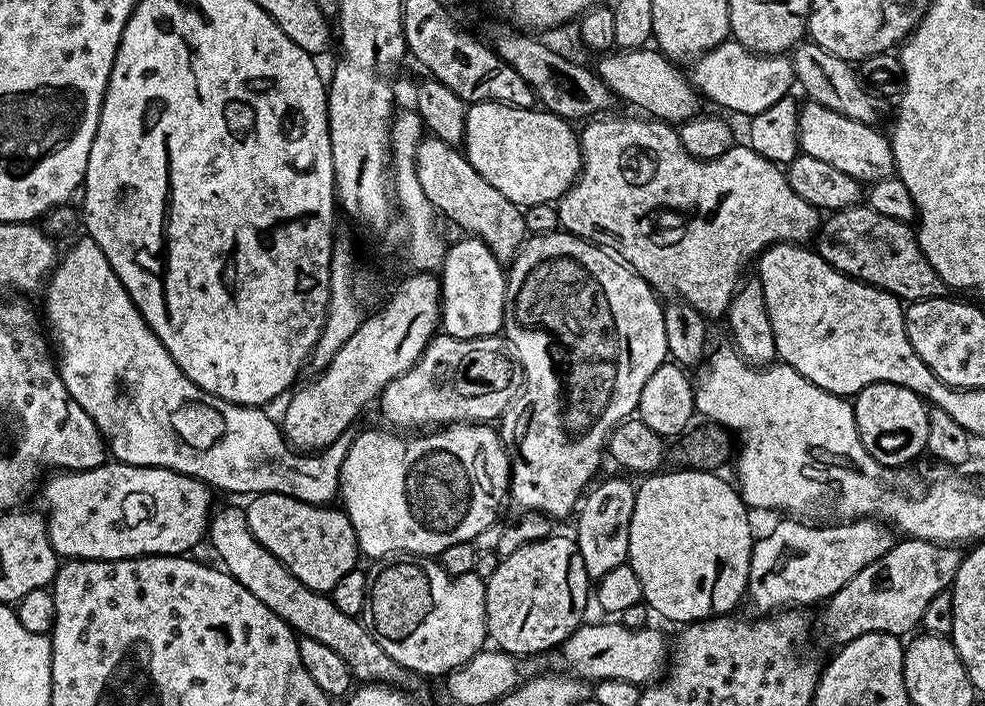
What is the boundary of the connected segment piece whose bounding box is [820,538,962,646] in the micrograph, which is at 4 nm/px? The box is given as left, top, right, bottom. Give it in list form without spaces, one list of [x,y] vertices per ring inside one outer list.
[[[900,538],[893,543],[891,550],[882,554],[878,562],[870,562],[842,590],[838,590],[823,605],[824,617],[820,624],[824,627],[824,636],[828,640],[833,640],[836,646],[849,644],[854,638],[862,634],[871,632],[881,632],[891,636],[903,637],[904,632],[911,633],[919,625],[922,614],[926,610],[926,605],[937,594],[949,591],[952,586],[952,579],[956,577],[956,571],[962,559],[962,552],[959,547],[950,544],[935,544],[925,540],[914,540],[911,538]]]

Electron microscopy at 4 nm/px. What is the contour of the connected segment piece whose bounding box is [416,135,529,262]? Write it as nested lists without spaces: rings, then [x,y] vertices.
[[[429,135],[421,140],[416,155],[416,173],[418,182],[422,182],[422,194],[426,194],[426,198],[441,217],[445,216],[446,219],[453,220],[464,231],[461,233],[478,238],[501,262],[511,262],[520,253],[520,247],[524,245],[525,239],[529,235],[524,221],[524,209],[520,205],[510,202],[510,198],[506,198],[506,194],[494,190],[494,186],[490,186],[490,182],[486,182],[486,178],[482,178],[482,174],[478,174],[478,170],[474,170],[474,166],[470,166],[467,156],[457,145],[447,144],[434,135]]]

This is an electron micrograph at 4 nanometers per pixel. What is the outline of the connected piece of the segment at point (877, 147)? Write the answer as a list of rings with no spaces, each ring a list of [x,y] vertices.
[[[815,102],[801,103],[799,109],[798,138],[803,155],[822,158],[822,162],[830,162],[830,166],[842,170],[842,174],[850,174],[850,178],[861,182],[885,180],[895,173],[896,163],[889,137],[872,128],[871,123],[863,124],[854,118],[846,118]]]

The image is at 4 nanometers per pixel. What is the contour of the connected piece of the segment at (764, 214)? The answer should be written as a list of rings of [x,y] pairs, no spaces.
[[[604,114],[599,118],[589,119],[583,125],[585,128],[579,129],[580,153],[582,154],[580,176],[572,183],[571,190],[565,196],[560,197],[558,201],[560,228],[611,252],[616,259],[623,260],[628,267],[633,268],[647,284],[652,285],[653,289],[659,290],[661,293],[673,292],[671,294],[673,297],[685,300],[690,306],[694,306],[694,310],[698,310],[706,318],[723,317],[728,311],[732,295],[736,293],[736,289],[745,275],[745,273],[743,274],[744,267],[751,260],[753,263],[764,249],[771,248],[774,244],[804,242],[807,241],[808,235],[809,239],[817,231],[817,208],[810,206],[810,202],[806,202],[806,198],[798,198],[798,194],[794,194],[794,190],[790,190],[790,182],[781,165],[762,158],[754,149],[747,146],[734,146],[730,150],[726,150],[726,154],[722,154],[722,158],[699,160],[682,147],[679,131],[673,125],[666,124],[663,120],[651,118],[631,120],[628,116],[612,115]]]

